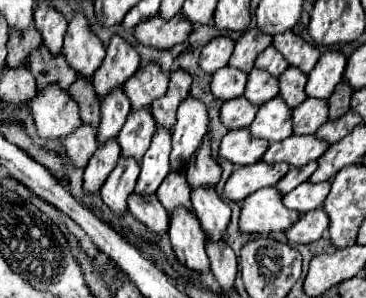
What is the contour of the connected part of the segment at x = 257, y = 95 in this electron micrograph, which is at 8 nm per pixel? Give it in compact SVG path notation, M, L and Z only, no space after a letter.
M253 68L249 72L249 80L247 80L247 88L245 88L245 98L251 104L265 104L269 102L273 96L279 94L279 80L273 78L269 72L265 70L257 70Z

